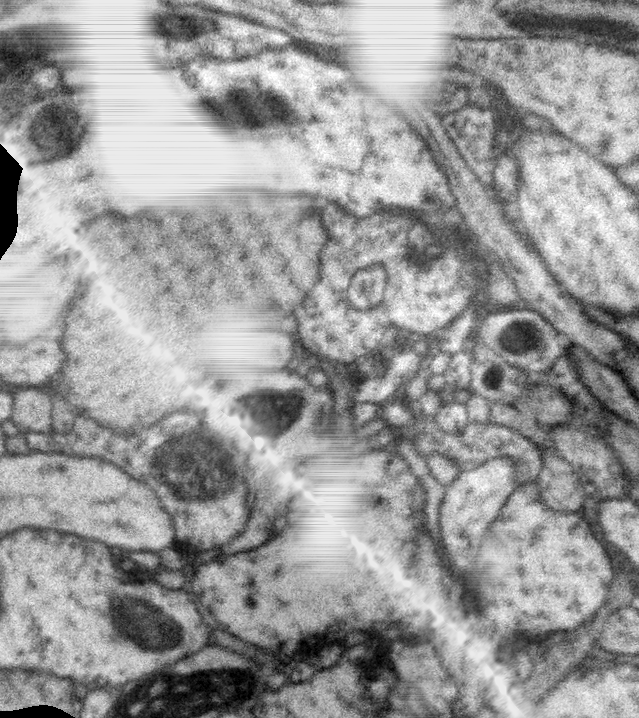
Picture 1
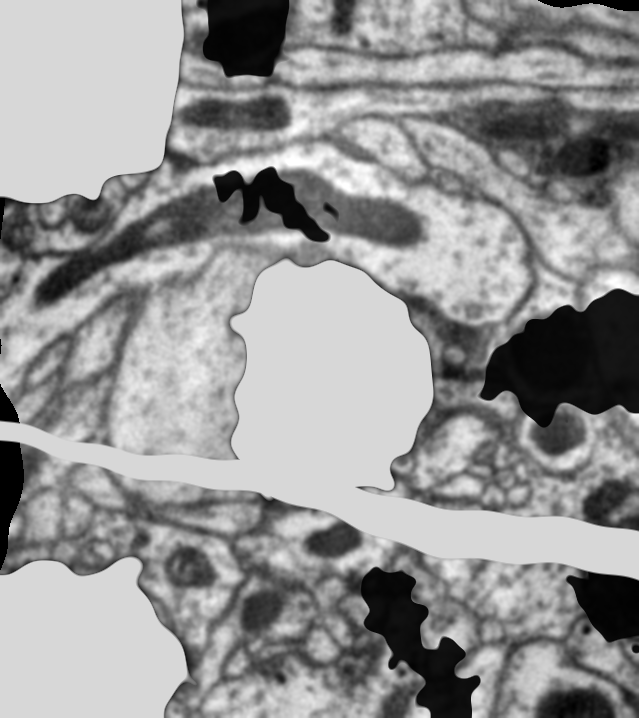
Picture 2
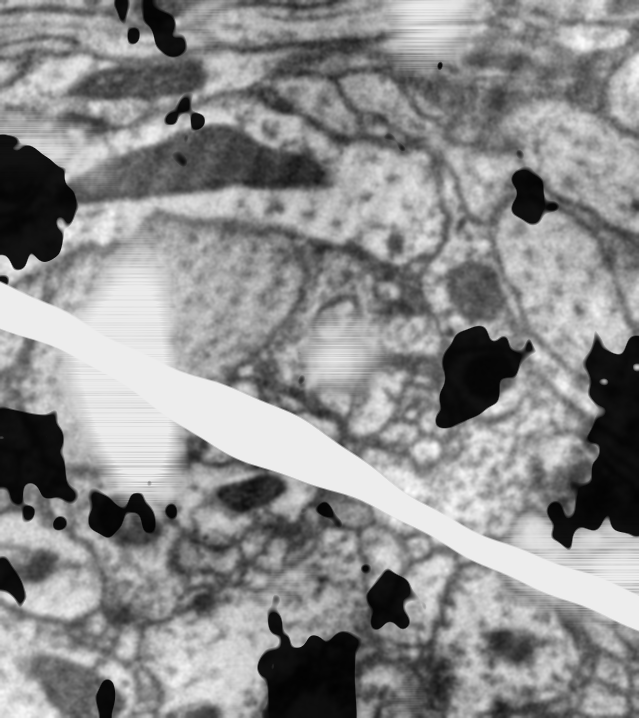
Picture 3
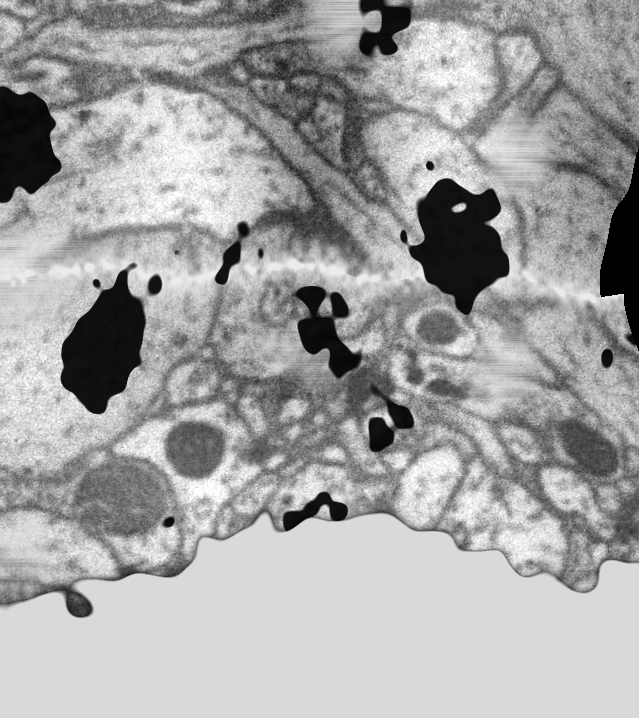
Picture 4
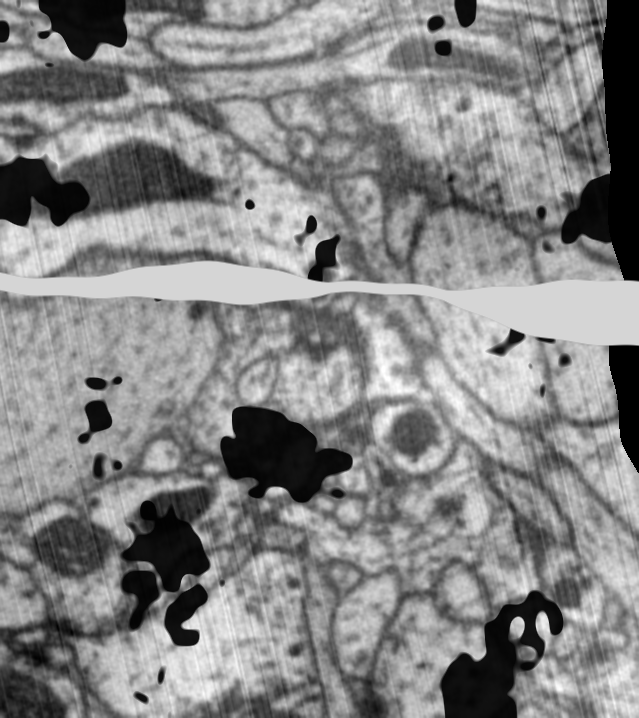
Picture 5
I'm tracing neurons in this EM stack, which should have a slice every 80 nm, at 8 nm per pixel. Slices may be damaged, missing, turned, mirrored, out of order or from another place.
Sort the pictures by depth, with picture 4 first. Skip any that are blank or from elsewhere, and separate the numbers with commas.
4, 1, 5, 3, 2

